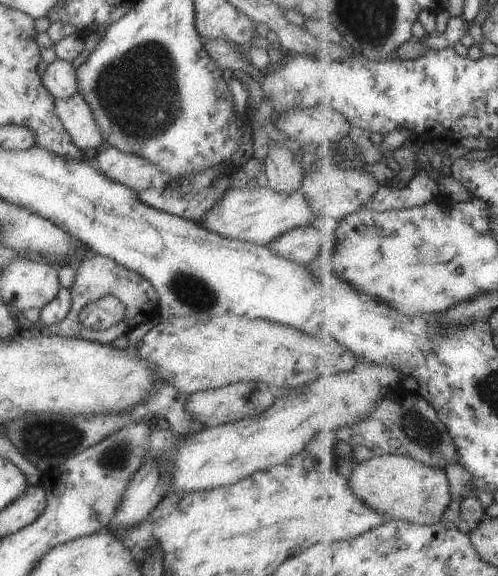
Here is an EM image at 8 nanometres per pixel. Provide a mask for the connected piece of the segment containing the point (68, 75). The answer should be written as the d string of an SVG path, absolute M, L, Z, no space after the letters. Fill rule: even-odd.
M55 58L40 76L53 98L66 98L77 92L76 70L68 61Z

